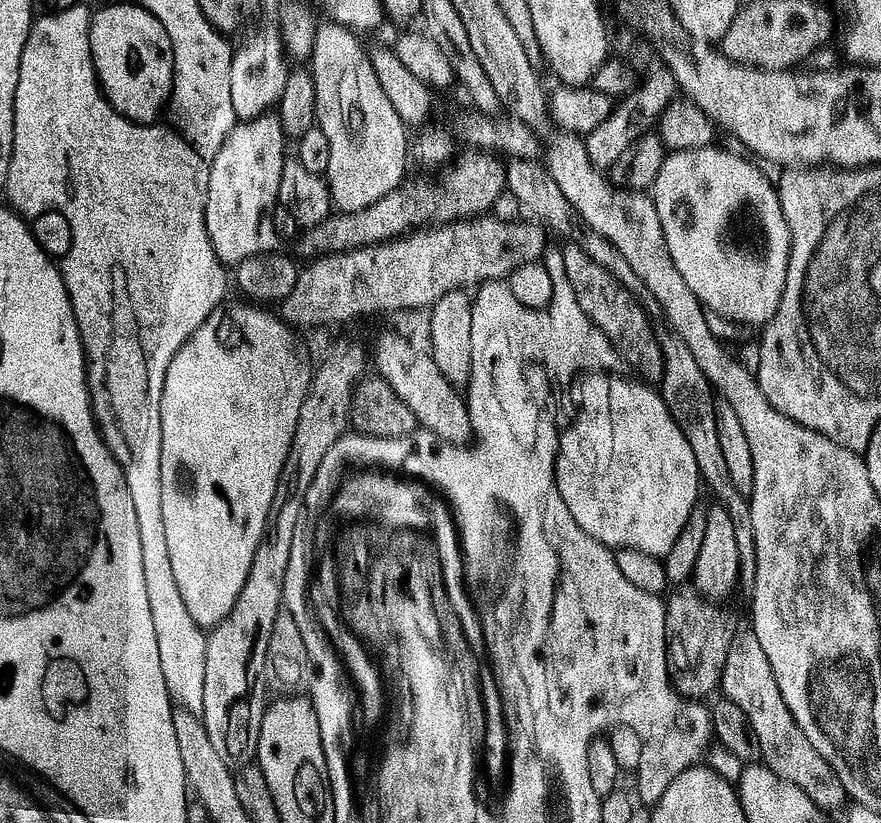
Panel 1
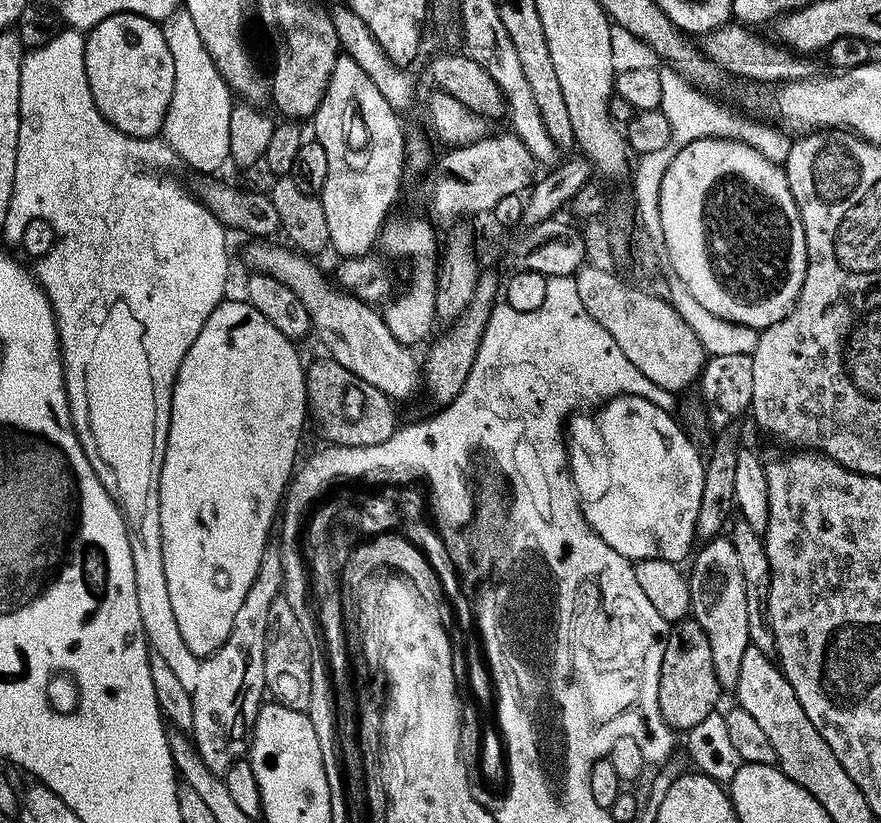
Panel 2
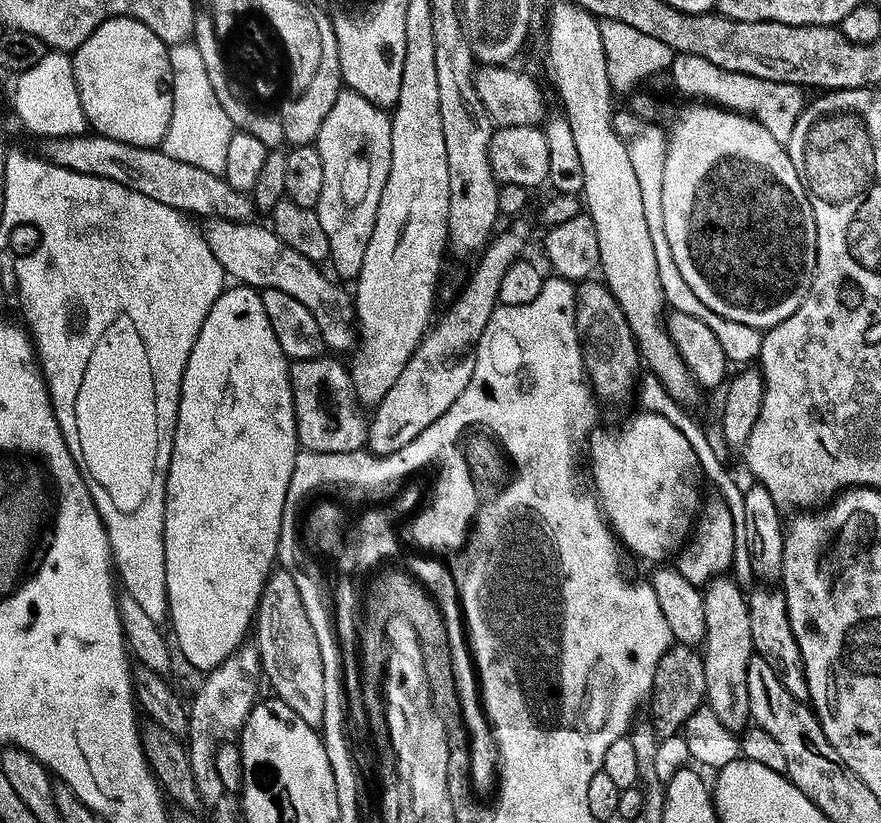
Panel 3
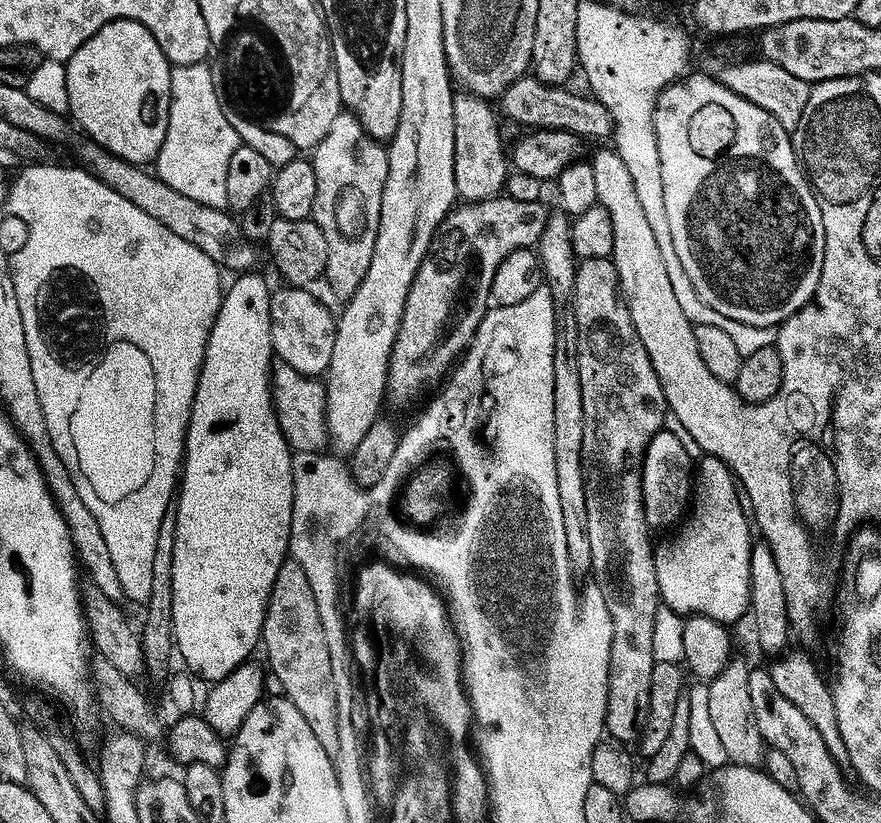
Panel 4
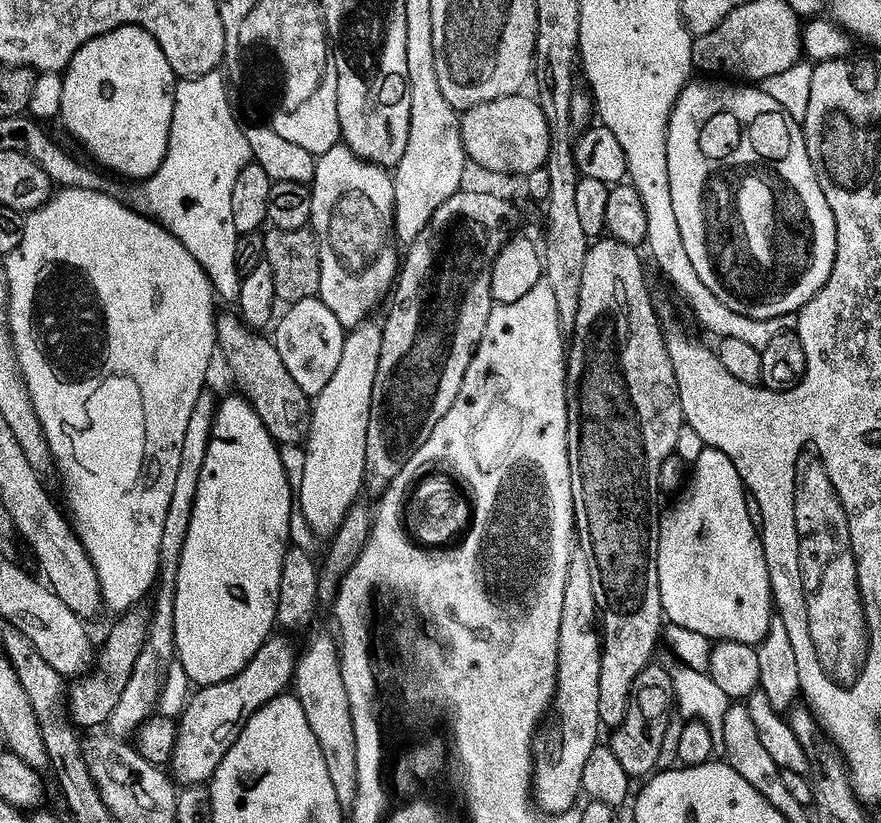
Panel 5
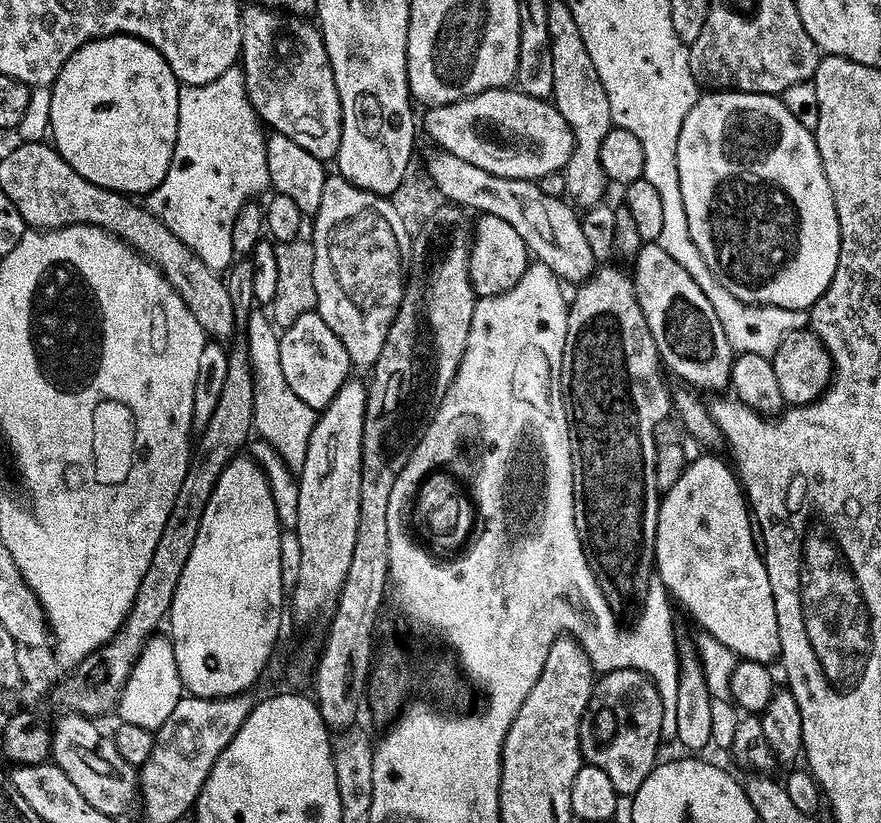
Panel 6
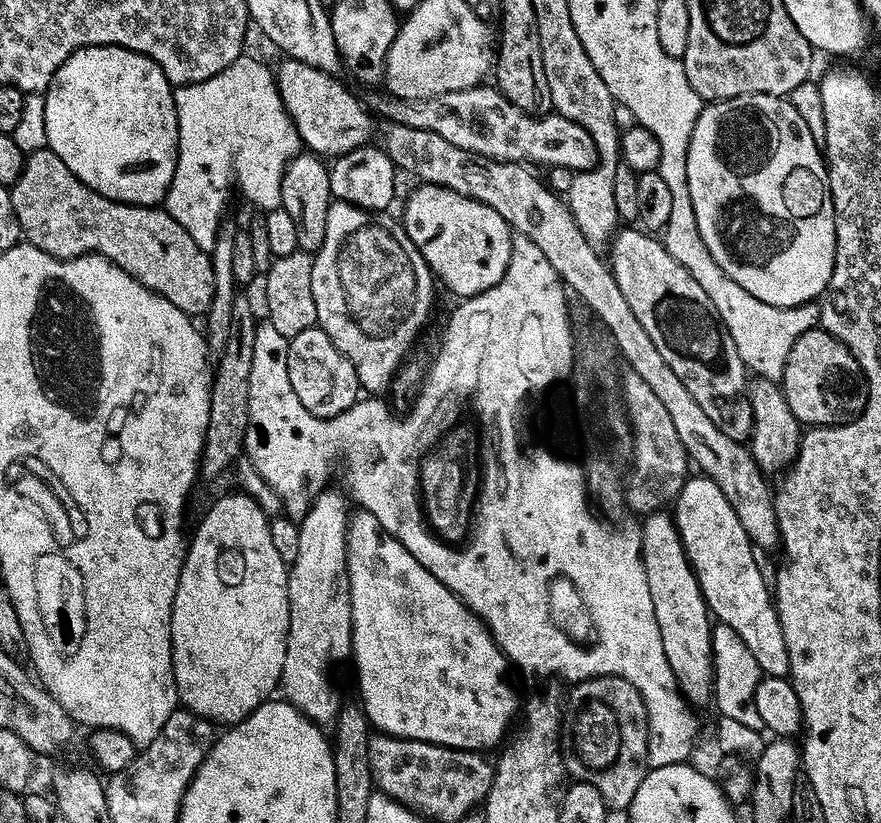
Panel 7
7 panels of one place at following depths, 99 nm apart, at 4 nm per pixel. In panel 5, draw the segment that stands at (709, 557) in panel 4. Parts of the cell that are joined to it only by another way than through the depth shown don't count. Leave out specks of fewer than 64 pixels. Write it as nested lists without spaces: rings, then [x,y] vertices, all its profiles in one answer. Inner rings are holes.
[[[704,446],[699,450],[686,488],[660,520],[658,538],[654,544],[660,604],[671,624],[693,630],[713,642],[726,640],[755,646],[765,636],[774,616],[769,570],[759,531],[750,509],[747,491],[730,458],[717,448]]]

